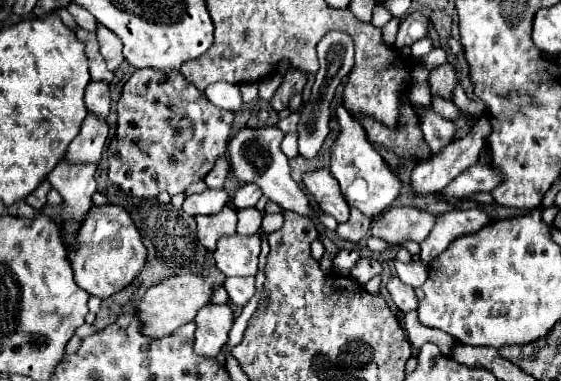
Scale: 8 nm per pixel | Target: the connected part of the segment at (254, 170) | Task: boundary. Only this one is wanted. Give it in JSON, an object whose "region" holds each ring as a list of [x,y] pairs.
{"region":[[[243,127],[239,129],[231,139],[227,147],[229,163],[231,163],[231,175],[239,183],[253,183],[257,185],[265,197],[275,201],[281,209],[297,211],[299,215],[311,215],[311,205],[305,197],[305,193],[299,189],[299,185],[289,175],[289,163],[287,157],[281,153],[279,143],[283,139],[283,133],[277,127]]]}

